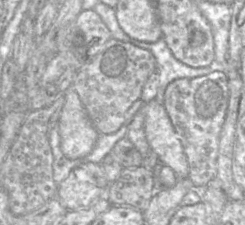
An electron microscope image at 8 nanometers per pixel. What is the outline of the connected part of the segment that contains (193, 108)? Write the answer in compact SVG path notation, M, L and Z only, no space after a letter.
M215 71L195 78L171 82L165 92L164 106L182 143L189 164L189 179L195 188L205 188L216 176L220 133L229 106L227 73Z

